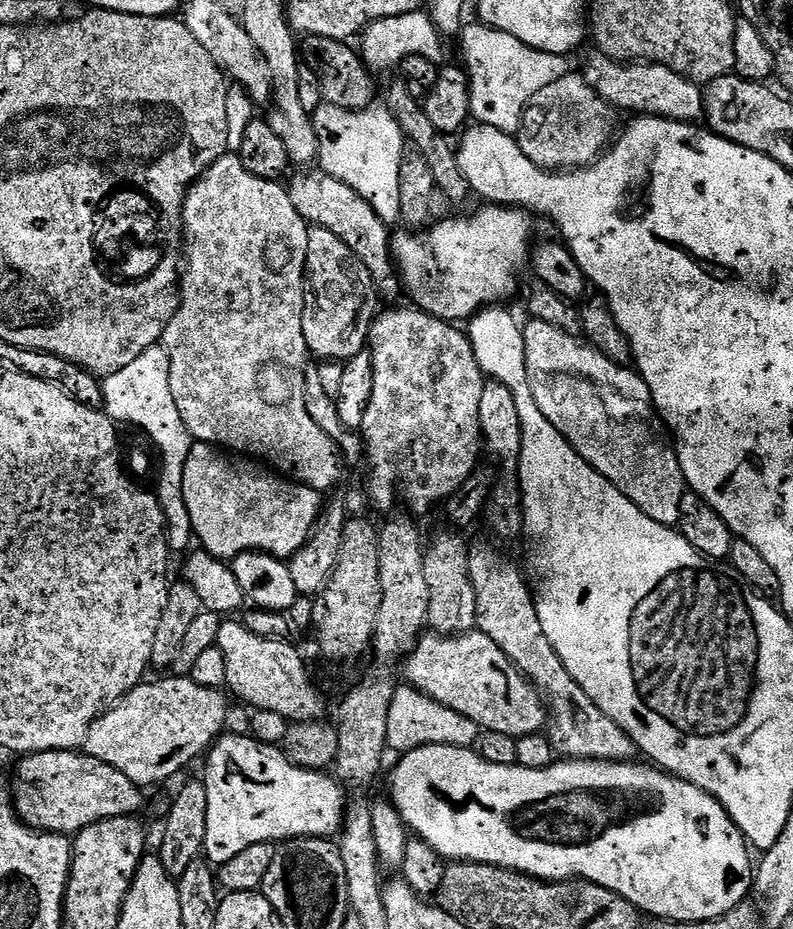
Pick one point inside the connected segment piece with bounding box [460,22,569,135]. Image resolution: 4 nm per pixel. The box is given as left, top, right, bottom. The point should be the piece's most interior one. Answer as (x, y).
(506, 74)

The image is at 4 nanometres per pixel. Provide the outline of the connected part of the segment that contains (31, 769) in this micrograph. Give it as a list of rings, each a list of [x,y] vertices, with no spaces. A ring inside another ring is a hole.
[[[87,751],[33,752],[21,760],[24,761],[16,768],[16,784],[14,780],[16,815],[37,832],[55,832],[57,836],[71,837],[86,826],[94,826],[94,822],[102,822],[106,818],[136,816],[144,804],[145,789],[141,785],[130,782],[122,770],[89,756]]]

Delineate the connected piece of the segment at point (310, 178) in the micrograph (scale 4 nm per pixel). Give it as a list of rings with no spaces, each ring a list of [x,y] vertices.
[[[300,170],[287,185],[290,202],[294,202],[294,210],[302,214],[309,225],[330,230],[330,234],[338,234],[342,242],[354,250],[354,254],[366,266],[371,283],[384,296],[401,295],[402,281],[396,270],[396,262],[392,254],[393,233],[390,226],[375,212],[370,201],[356,193],[339,181],[338,178],[321,170]]]

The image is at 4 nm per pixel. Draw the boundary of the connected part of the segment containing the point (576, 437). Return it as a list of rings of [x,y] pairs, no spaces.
[[[529,319],[523,325],[526,342],[526,368],[534,400],[538,408],[552,425],[570,441],[576,453],[619,488],[630,502],[634,502],[654,522],[669,526],[679,525],[682,498],[686,491],[684,471],[680,465],[680,453],[665,425],[662,423],[656,405],[646,382],[638,378],[631,367],[615,364],[599,352],[586,346],[583,339],[563,332],[548,320]]]

